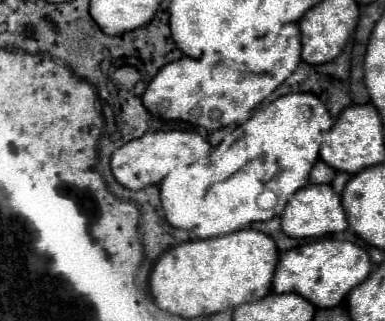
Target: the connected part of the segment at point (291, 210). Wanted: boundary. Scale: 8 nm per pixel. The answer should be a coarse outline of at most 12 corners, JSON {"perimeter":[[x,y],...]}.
{"perimeter":[[307,185],[289,199],[281,227],[289,237],[347,229],[331,185]]}

